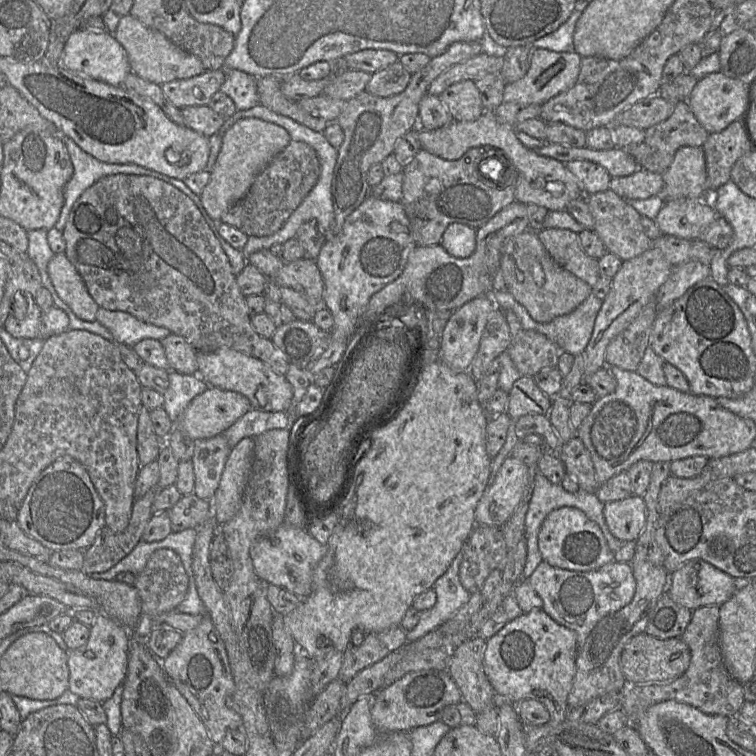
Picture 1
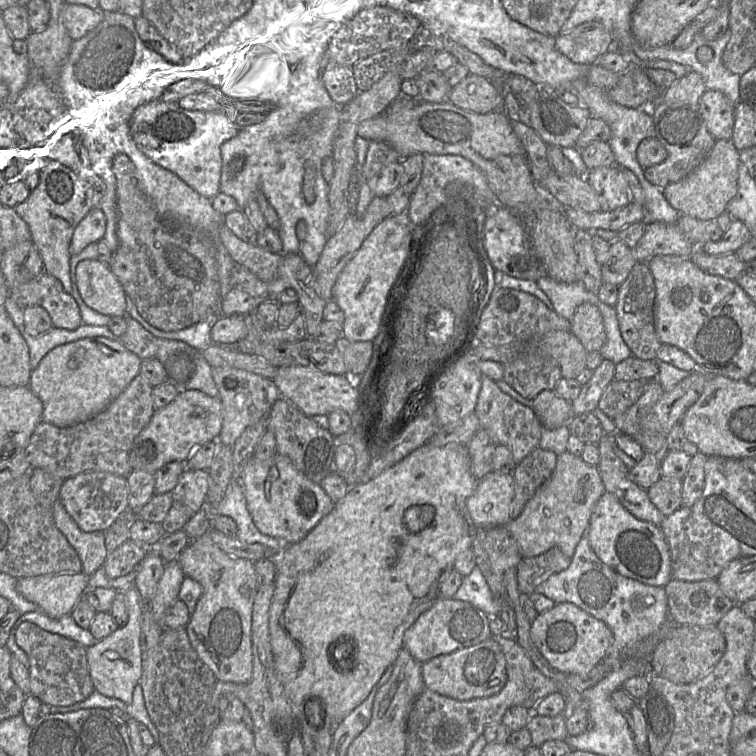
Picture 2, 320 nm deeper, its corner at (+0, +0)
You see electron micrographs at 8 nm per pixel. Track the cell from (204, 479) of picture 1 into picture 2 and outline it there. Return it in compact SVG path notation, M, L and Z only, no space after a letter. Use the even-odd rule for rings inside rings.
M212 368L212 378L218 389L218 398L222 405L221 430L216 443L233 447L248 427L267 416L271 406L280 395L273 380L245 370Z

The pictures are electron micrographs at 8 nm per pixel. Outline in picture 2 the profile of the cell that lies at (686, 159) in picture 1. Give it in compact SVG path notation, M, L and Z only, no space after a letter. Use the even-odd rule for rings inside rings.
M716 140L706 159L685 178L667 185L663 189L664 196L682 215L699 220L714 219L726 211L737 193L739 161L739 151L731 140Z

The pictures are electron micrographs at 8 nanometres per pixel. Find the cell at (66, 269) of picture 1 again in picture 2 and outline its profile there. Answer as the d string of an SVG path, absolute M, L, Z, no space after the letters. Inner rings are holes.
M93 259L81 260L76 267L76 286L92 310L110 317L126 314L125 292L108 265Z

